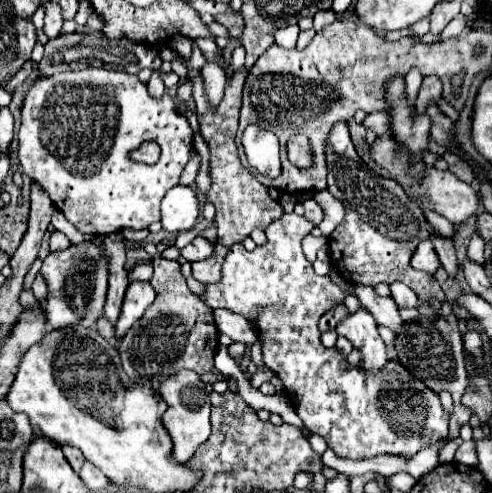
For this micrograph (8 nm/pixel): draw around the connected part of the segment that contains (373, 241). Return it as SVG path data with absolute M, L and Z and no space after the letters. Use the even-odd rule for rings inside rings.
M337 123L329 137L327 137L327 167L329 167L329 177L327 177L327 189L329 193L339 199L345 205L345 219L335 227L335 231L329 235L329 259L331 265L339 271L343 279L355 285L377 285L377 283L395 283L401 281L407 287L411 287L421 301L429 301L435 297L437 301L445 301L445 293L437 279L433 275L415 271L409 265L411 255L415 253L417 245L429 237L429 225L425 225L425 215L421 213L419 205L401 189L401 185L395 179L387 179L377 175L367 163L361 161L357 155L347 123Z

